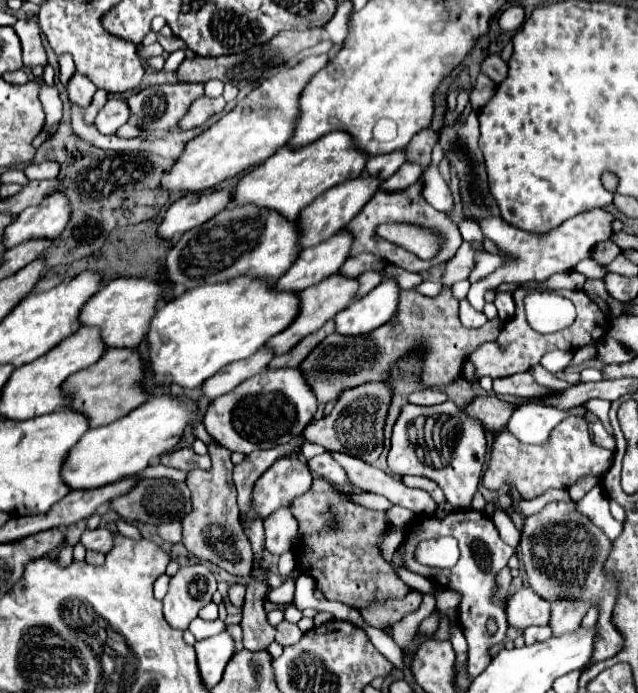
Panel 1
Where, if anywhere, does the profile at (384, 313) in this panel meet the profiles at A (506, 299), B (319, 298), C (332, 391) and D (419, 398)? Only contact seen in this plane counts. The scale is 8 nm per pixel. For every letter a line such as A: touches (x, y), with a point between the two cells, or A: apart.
A: apart
B: touches (346, 308)
C: touches (375, 327)
D: apart

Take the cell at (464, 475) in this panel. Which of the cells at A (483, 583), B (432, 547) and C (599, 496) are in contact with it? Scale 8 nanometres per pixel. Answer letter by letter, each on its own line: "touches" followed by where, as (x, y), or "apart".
A: touches (462, 509)
B: apart
C: apart

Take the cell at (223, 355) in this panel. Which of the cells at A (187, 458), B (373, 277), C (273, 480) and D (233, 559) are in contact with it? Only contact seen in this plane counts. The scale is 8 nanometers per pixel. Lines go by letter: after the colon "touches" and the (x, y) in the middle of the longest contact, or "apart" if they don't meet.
A: apart
B: apart
C: apart
D: apart

